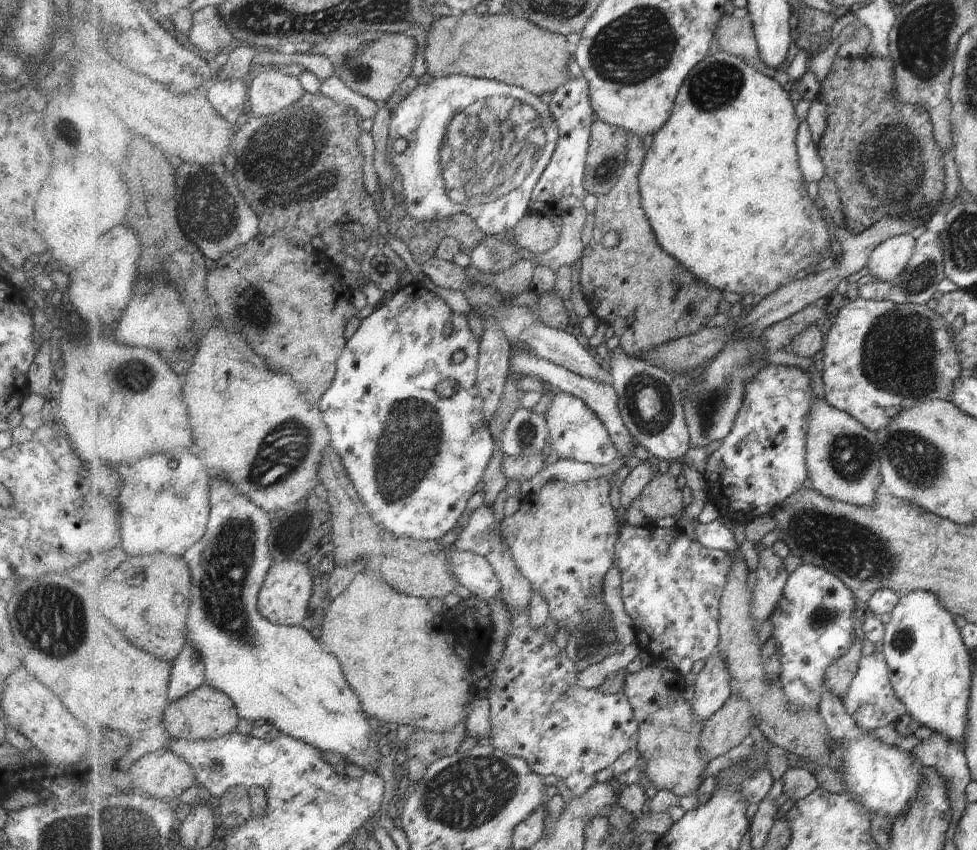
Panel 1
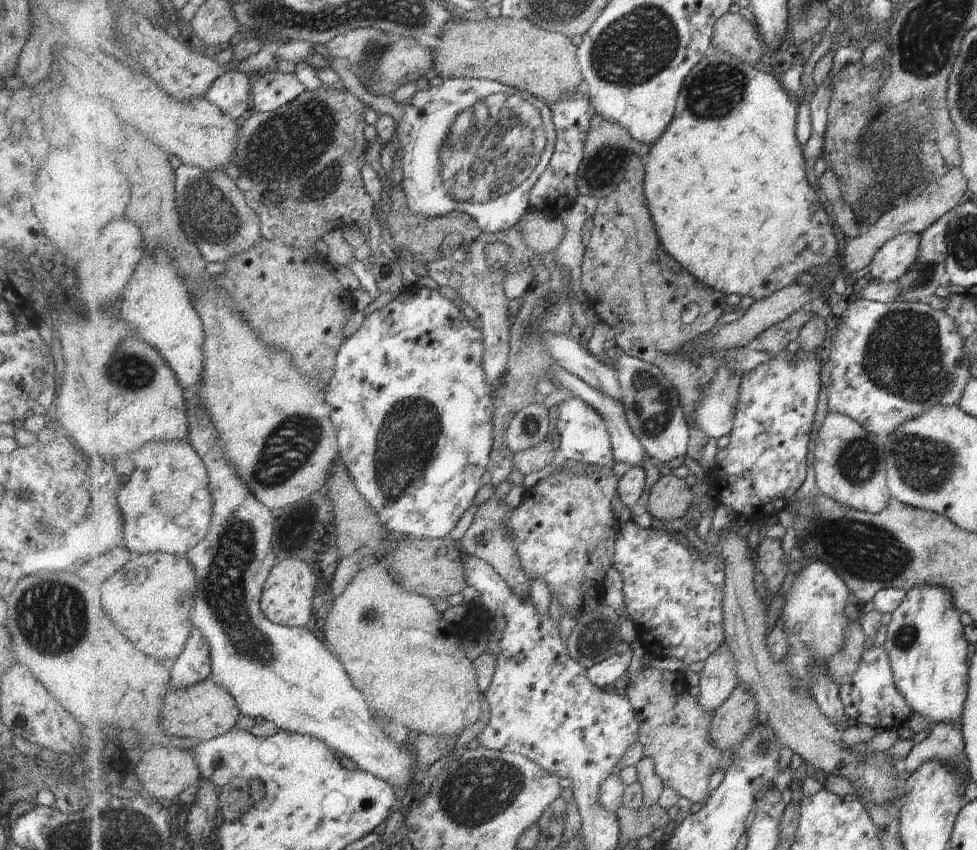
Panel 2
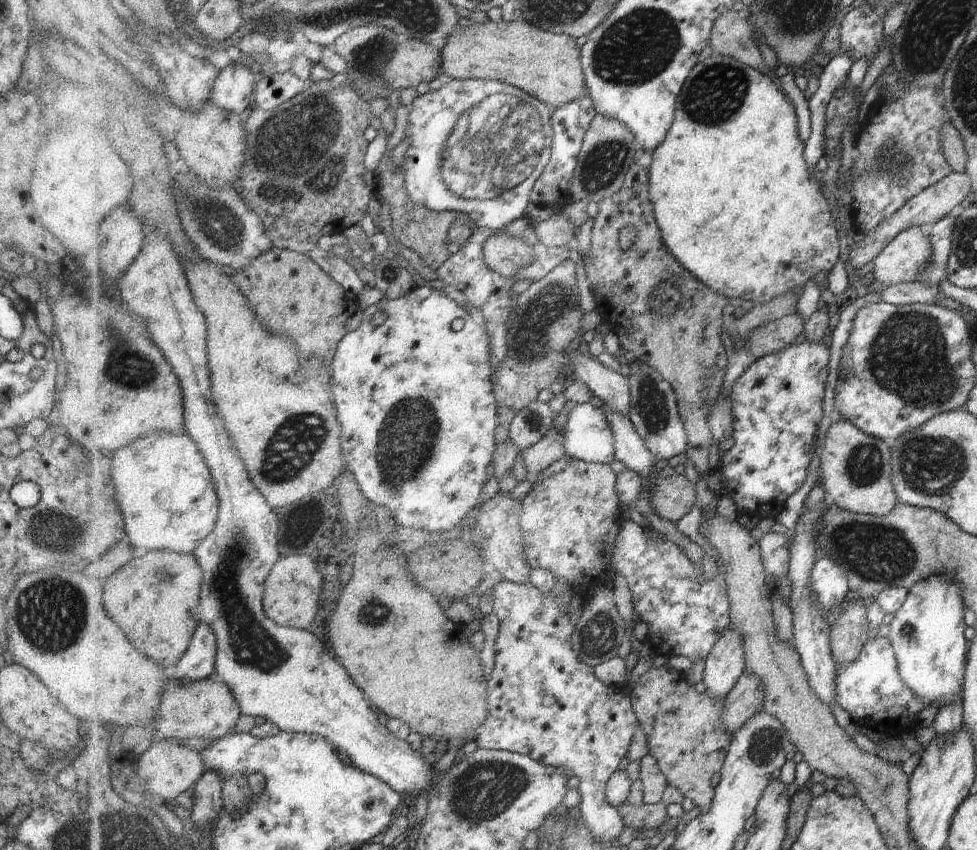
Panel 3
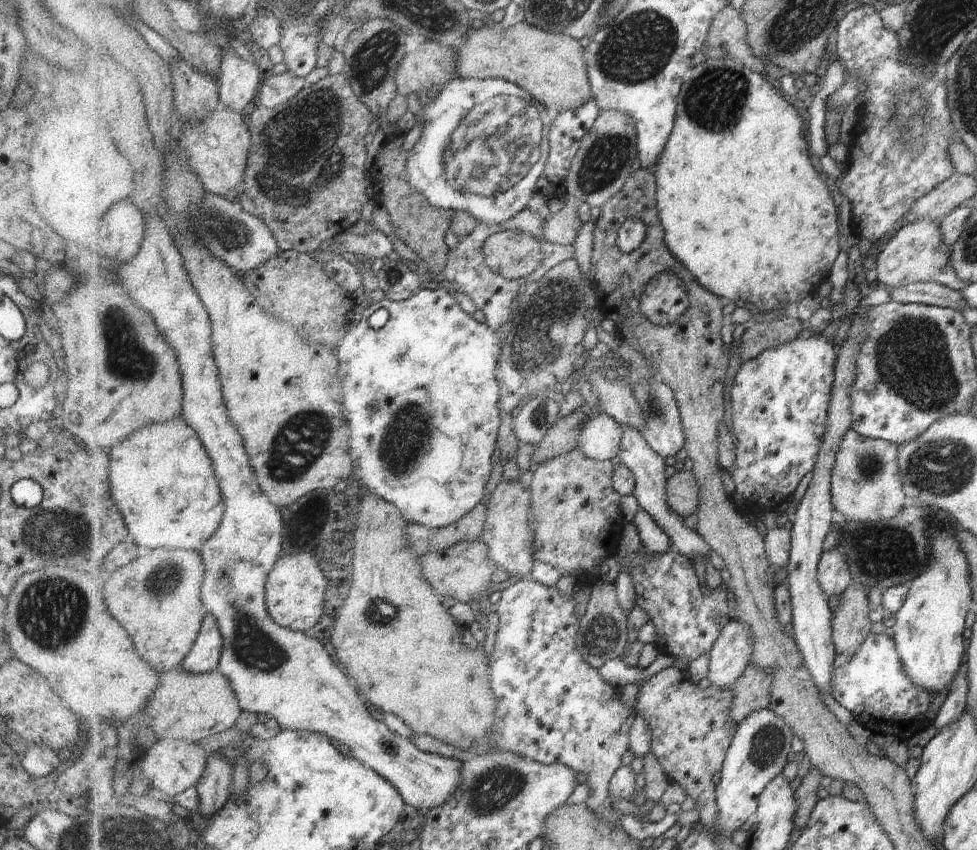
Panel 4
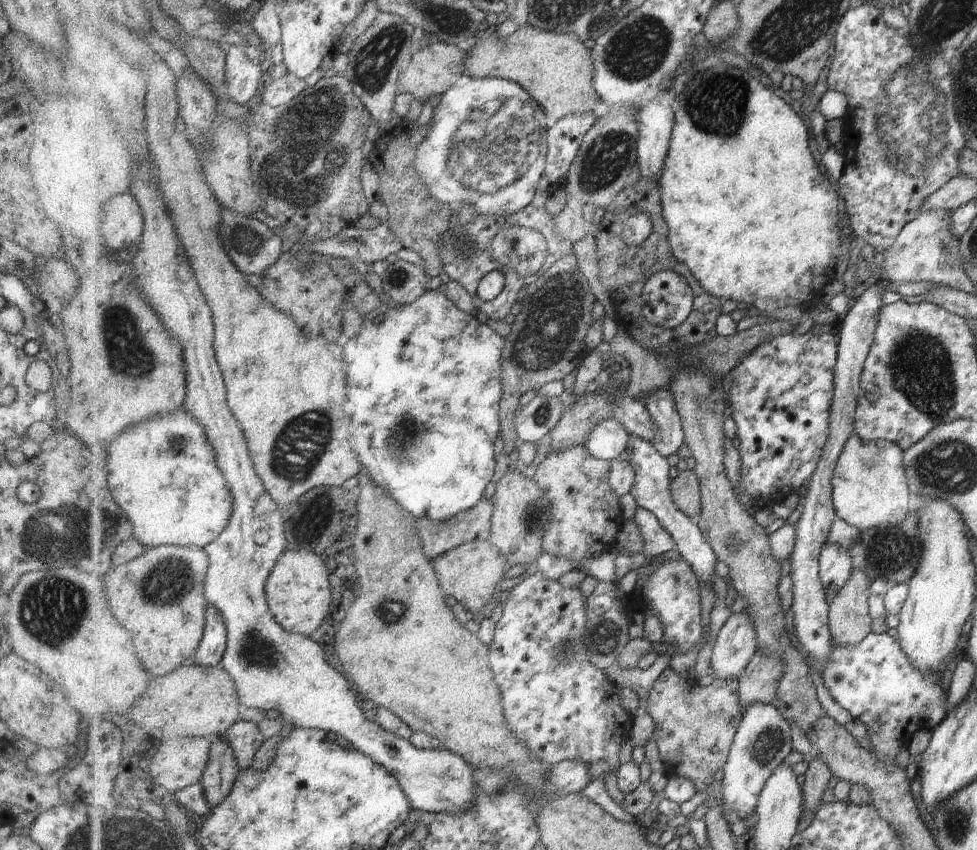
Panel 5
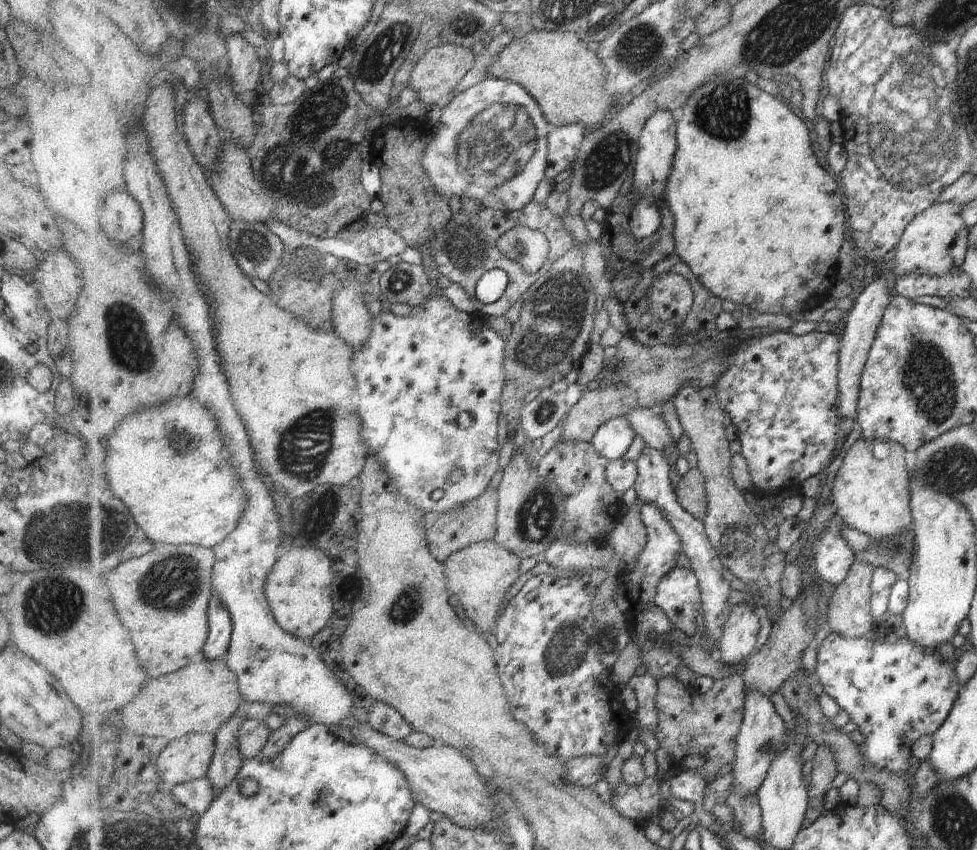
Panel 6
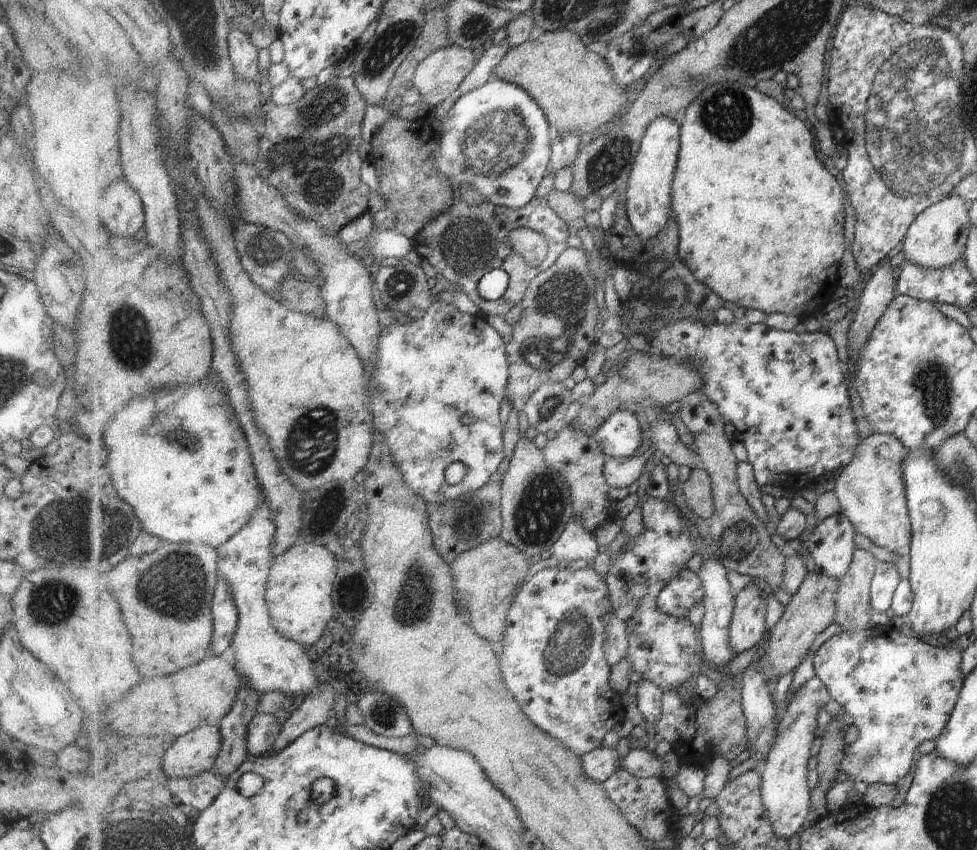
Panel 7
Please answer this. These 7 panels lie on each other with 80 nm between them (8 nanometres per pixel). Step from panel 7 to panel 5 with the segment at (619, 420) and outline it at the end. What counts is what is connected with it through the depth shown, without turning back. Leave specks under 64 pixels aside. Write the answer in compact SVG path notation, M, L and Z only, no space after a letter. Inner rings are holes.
M607 418L595 426L585 446L595 458L613 462L626 455L629 436L630 433L619 420Z

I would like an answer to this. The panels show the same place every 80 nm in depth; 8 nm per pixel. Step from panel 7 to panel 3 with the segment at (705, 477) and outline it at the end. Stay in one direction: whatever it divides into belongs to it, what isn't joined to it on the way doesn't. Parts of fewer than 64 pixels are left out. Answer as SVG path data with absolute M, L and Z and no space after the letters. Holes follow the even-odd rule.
M672 475L659 480L654 486L653 504L654 512L660 519L669 521L681 521L683 516L687 516L693 506L699 505L695 486L689 482L687 476Z

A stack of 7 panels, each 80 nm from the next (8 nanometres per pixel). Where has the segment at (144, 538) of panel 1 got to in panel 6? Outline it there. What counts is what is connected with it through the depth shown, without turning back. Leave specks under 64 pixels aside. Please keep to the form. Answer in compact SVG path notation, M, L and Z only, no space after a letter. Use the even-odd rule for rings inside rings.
M193 391L137 414L129 414L125 422L117 426L117 434L109 438L109 446L109 480L113 492L129 506L129 510L133 510L137 524L147 530L147 536L153 542L197 544L212 549L240 525L248 507L248 494L238 477L219 422L195 398Z

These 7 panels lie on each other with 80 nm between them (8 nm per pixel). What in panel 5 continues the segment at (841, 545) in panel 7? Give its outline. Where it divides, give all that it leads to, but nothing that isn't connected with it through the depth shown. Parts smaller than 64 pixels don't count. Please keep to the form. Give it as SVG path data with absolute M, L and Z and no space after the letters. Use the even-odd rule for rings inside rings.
M827 542L820 556L820 576L825 588L837 594L849 582L855 565L848 549Z

